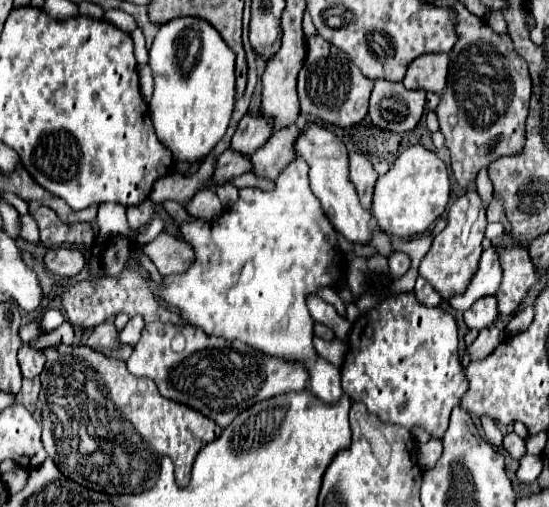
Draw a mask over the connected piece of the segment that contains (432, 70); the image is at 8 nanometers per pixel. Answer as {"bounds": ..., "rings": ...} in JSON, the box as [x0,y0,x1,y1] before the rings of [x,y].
{"bounds":[403,53,449,95],"rings":[[[447,53],[421,55],[409,65],[403,85],[407,89],[423,89],[441,95],[447,81],[447,69],[449,69]]]}

